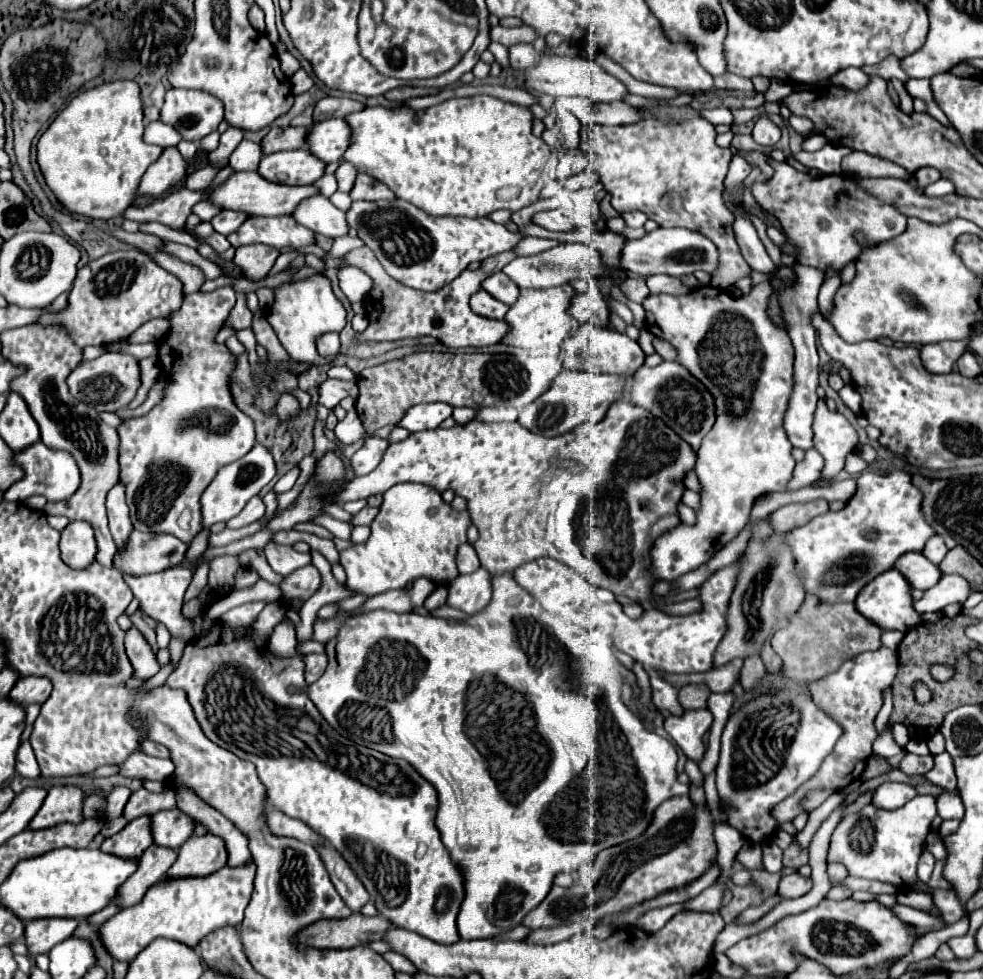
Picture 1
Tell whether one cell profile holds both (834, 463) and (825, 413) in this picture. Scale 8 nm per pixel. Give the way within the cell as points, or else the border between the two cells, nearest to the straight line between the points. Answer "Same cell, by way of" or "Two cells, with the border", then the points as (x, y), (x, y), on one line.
Same cell, by way of (830, 448)

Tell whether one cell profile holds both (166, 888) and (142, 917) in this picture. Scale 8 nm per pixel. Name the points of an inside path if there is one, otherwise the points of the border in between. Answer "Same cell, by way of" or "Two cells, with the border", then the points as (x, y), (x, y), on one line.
Same cell, by way of (159, 908)

